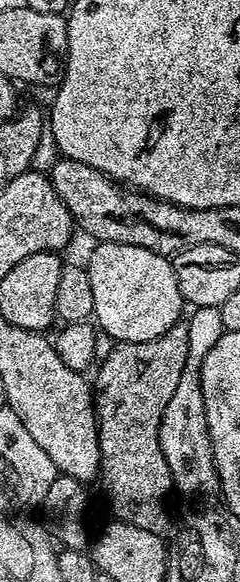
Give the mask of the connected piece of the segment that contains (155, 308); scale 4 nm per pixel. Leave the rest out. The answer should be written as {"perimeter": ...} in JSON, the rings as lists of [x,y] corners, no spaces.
{"perimeter":[[[102,241],[92,247],[87,268],[91,275],[91,291],[95,295],[93,317],[104,336],[106,333],[114,337],[112,340],[117,343],[143,343],[163,335],[182,320],[183,298],[170,258],[123,243]]]}

